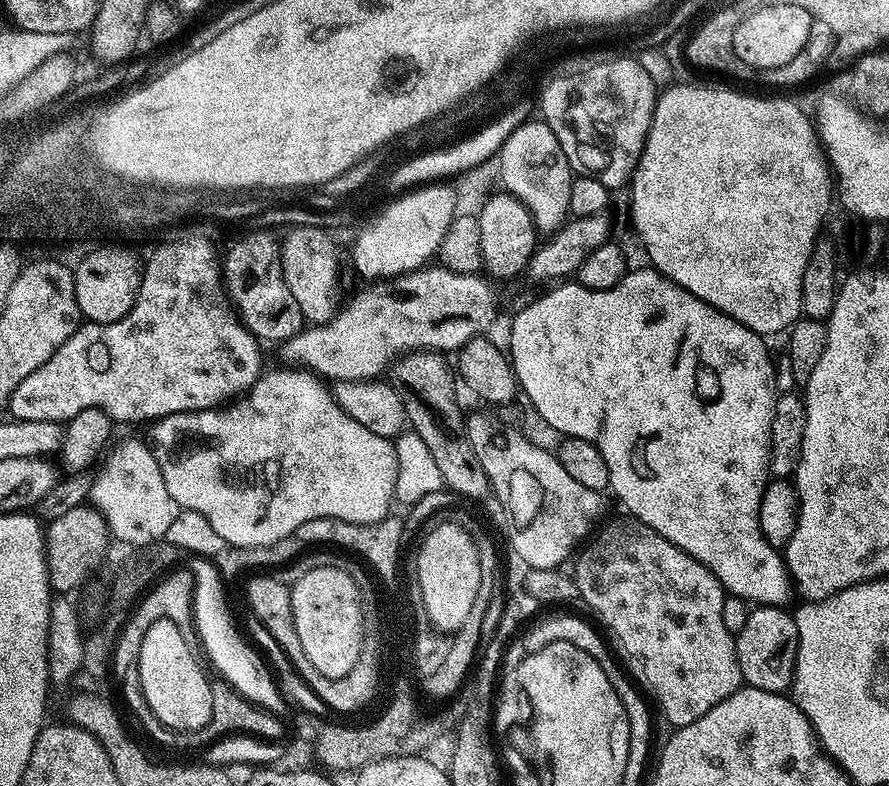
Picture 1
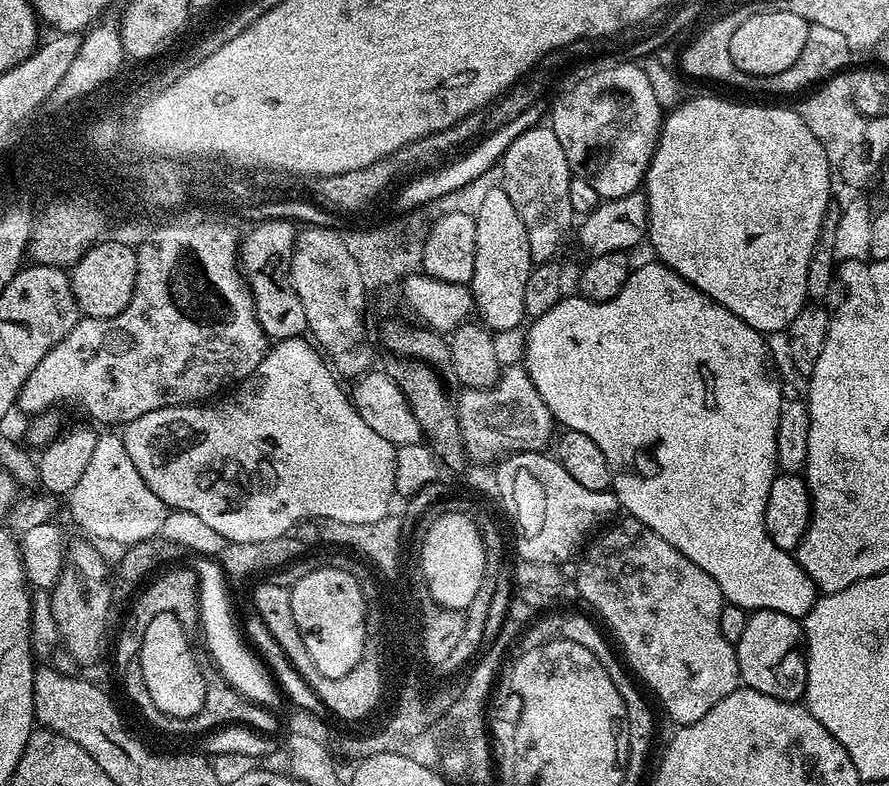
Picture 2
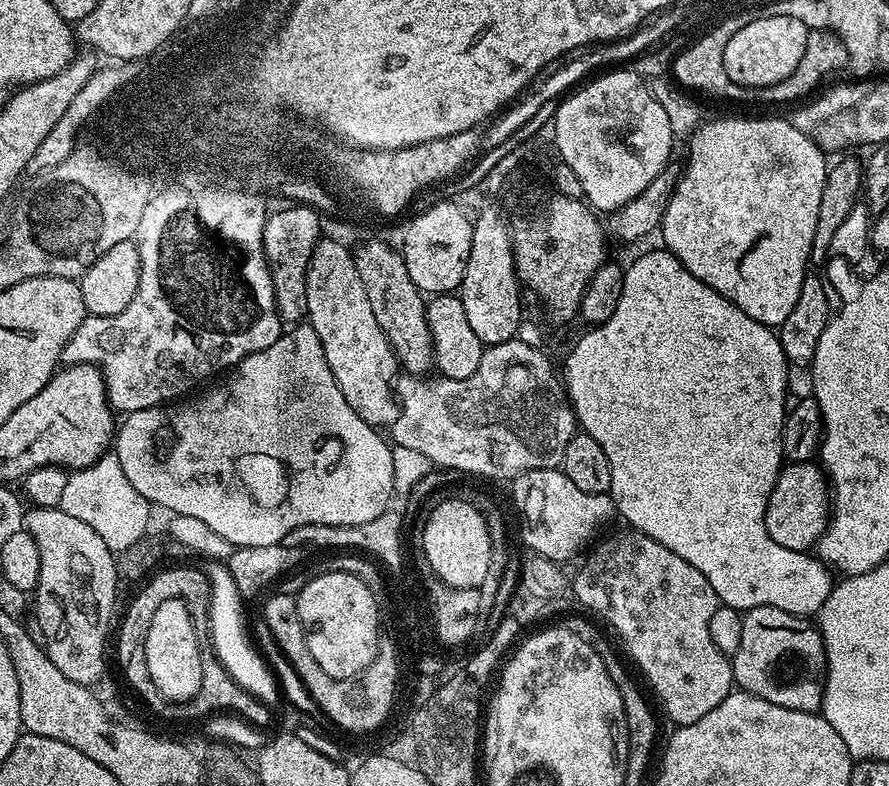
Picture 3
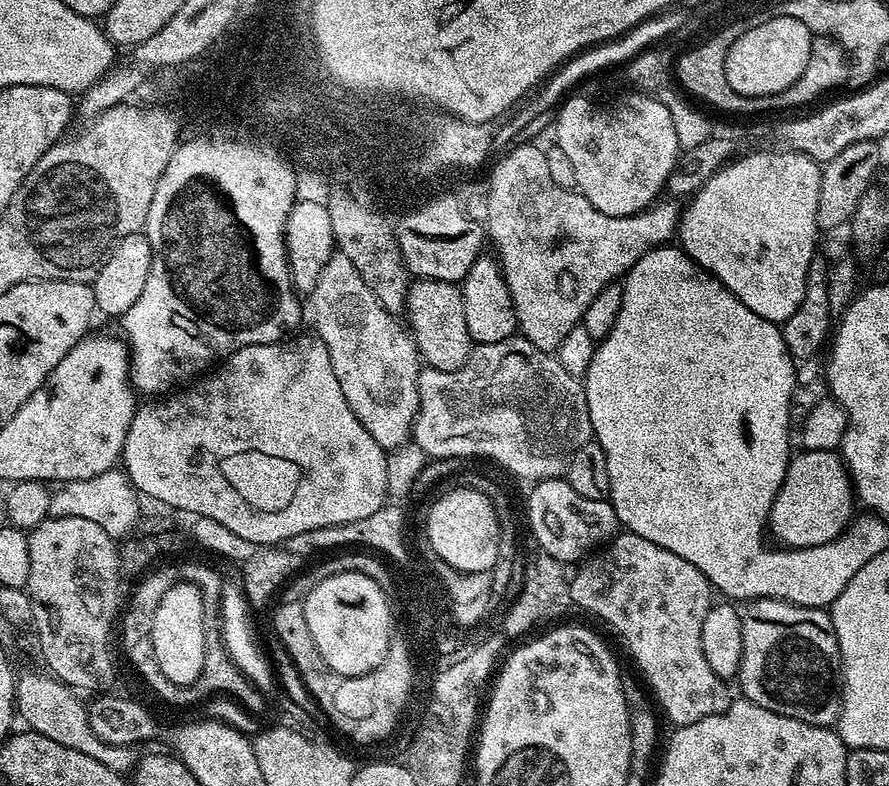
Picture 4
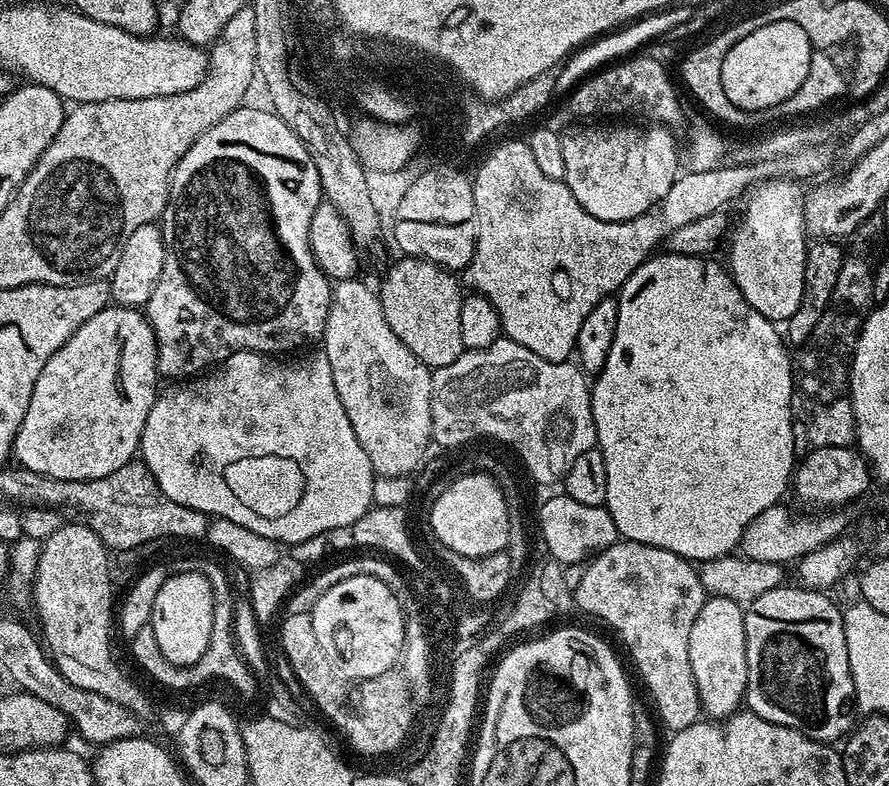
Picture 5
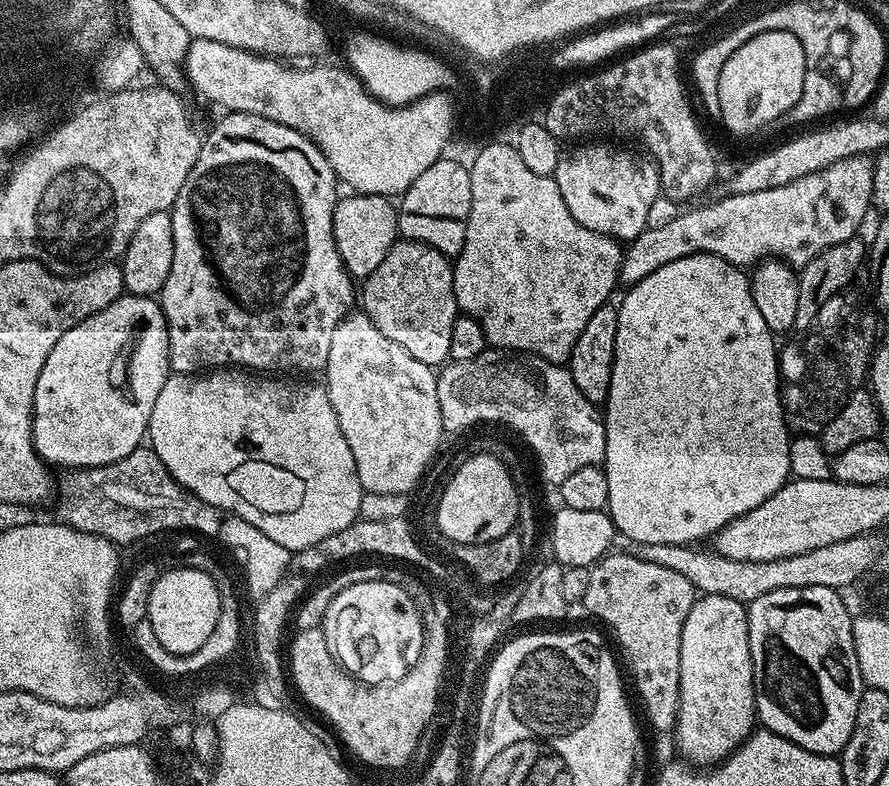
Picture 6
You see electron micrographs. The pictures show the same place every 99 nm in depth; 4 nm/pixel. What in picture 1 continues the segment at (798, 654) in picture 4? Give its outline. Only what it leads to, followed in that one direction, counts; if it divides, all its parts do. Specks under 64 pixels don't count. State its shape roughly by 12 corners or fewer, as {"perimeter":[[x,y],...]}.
{"perimeter":[[756,606],[735,633],[749,688],[792,687],[798,654],[795,615]]}

